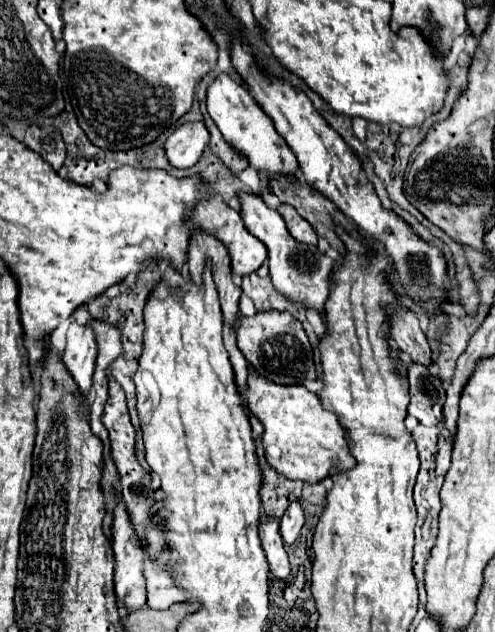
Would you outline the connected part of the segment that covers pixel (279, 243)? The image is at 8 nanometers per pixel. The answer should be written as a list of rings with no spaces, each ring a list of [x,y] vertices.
[[[242,194],[240,200],[242,200],[242,214],[244,214],[244,224],[248,232],[256,236],[268,248],[270,280],[276,292],[286,296],[290,302],[308,306],[324,316],[324,300],[328,300],[330,296],[334,260],[322,254],[316,246],[308,246],[308,244],[294,240],[290,232],[286,230],[282,216],[276,210],[270,210],[258,194]]]

